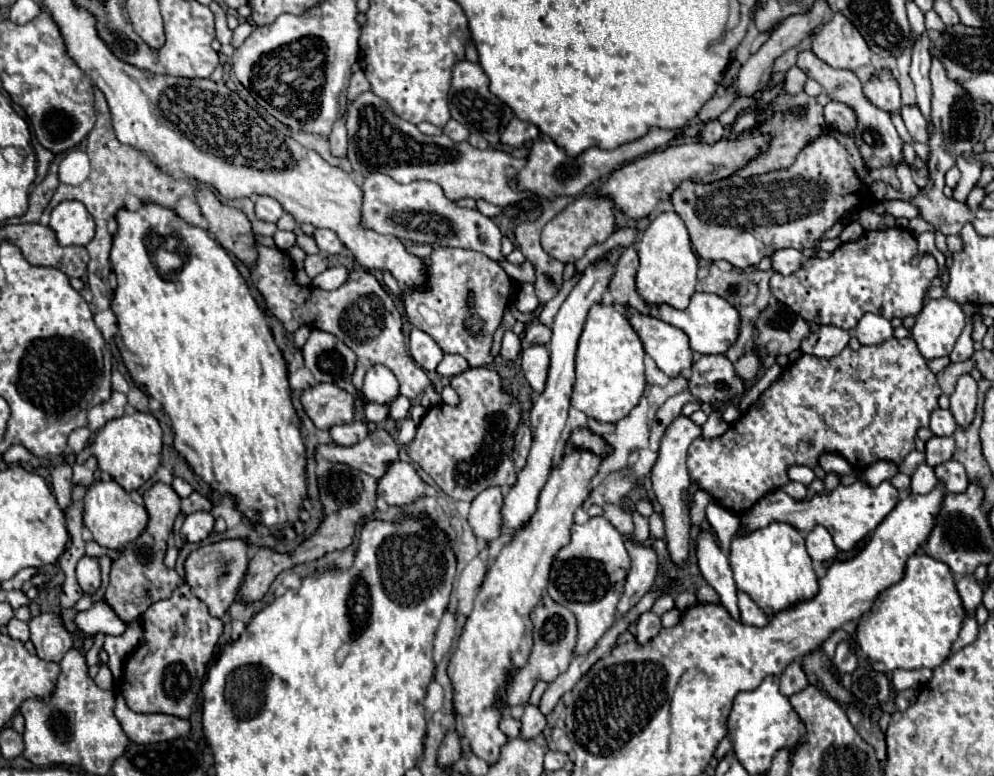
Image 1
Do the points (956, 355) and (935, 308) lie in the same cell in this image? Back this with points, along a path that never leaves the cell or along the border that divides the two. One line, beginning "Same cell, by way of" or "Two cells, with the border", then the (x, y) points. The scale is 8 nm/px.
Two cells, with the border (949, 356), (954, 350), (954, 345), (960, 338), (969, 318)

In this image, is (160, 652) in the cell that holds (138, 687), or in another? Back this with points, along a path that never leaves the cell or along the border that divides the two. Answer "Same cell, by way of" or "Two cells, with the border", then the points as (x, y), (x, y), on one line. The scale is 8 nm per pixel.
Same cell, by way of (137, 676)

